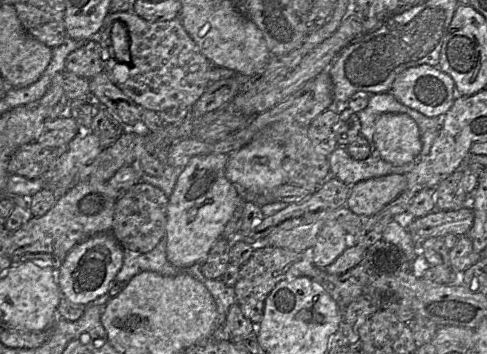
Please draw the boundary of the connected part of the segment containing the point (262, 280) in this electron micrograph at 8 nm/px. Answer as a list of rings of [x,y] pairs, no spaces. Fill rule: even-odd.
[[[266,246],[254,250],[250,259],[241,266],[239,279],[234,285],[236,303],[247,319],[253,324],[259,324],[264,314],[265,301],[280,281],[293,280],[302,276],[314,278],[320,270],[315,265],[313,249],[297,252],[281,247]]]

